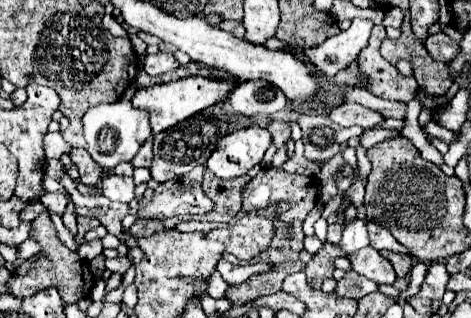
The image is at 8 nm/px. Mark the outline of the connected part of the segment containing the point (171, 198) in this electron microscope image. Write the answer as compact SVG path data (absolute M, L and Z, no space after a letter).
M196 166L182 178L168 180L160 184L154 190L152 202L144 208L138 210L136 218L146 220L146 218L156 218L156 220L166 220L172 216L184 216L184 214L206 214L212 210L212 200L204 194L200 182L202 182L204 166Z

